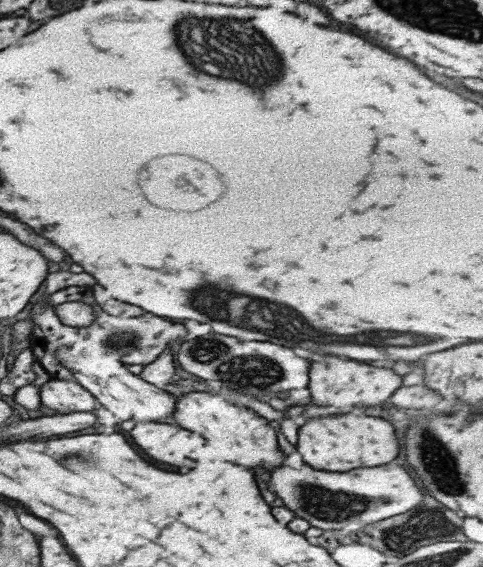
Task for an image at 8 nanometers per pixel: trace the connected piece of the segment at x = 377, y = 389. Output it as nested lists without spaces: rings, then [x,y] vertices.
[[[322,355],[322,359],[324,361],[312,361],[310,365],[310,391],[316,405],[336,405],[336,407],[344,405],[352,407],[356,403],[378,405],[390,399],[390,395],[402,385],[402,375],[396,375],[392,369],[356,363],[336,355]]]

